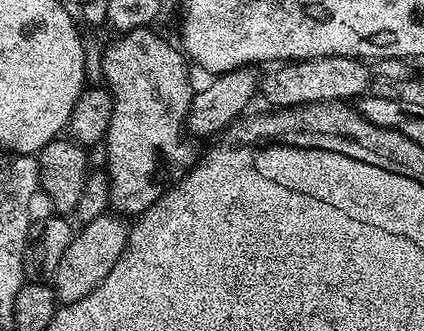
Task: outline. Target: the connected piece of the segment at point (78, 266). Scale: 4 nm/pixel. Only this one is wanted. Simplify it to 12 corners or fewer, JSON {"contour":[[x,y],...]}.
{"contour":[[105,213],[73,234],[50,280],[61,304],[106,281],[129,224]]}

